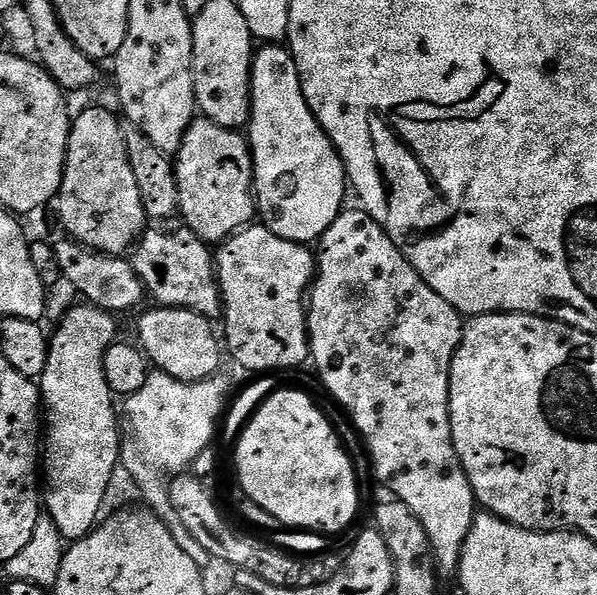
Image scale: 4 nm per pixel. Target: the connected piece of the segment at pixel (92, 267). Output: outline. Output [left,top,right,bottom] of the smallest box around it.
[54,239,146,313]

